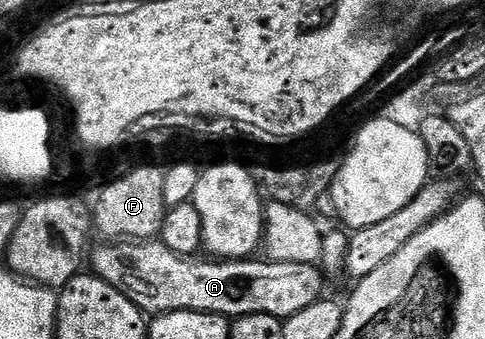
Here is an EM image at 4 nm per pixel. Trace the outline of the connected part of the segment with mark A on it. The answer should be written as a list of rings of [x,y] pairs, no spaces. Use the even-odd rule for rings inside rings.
[[[102,241],[99,247],[89,252],[88,263],[93,274],[100,276],[112,285],[128,301],[132,301],[147,316],[163,315],[169,311],[191,311],[192,313],[212,313],[224,315],[233,321],[241,315],[271,315],[283,321],[290,319],[300,309],[323,298],[321,266],[312,263],[293,263],[292,261],[267,261],[265,258],[224,259],[211,261],[209,258],[177,255],[161,241]]]

